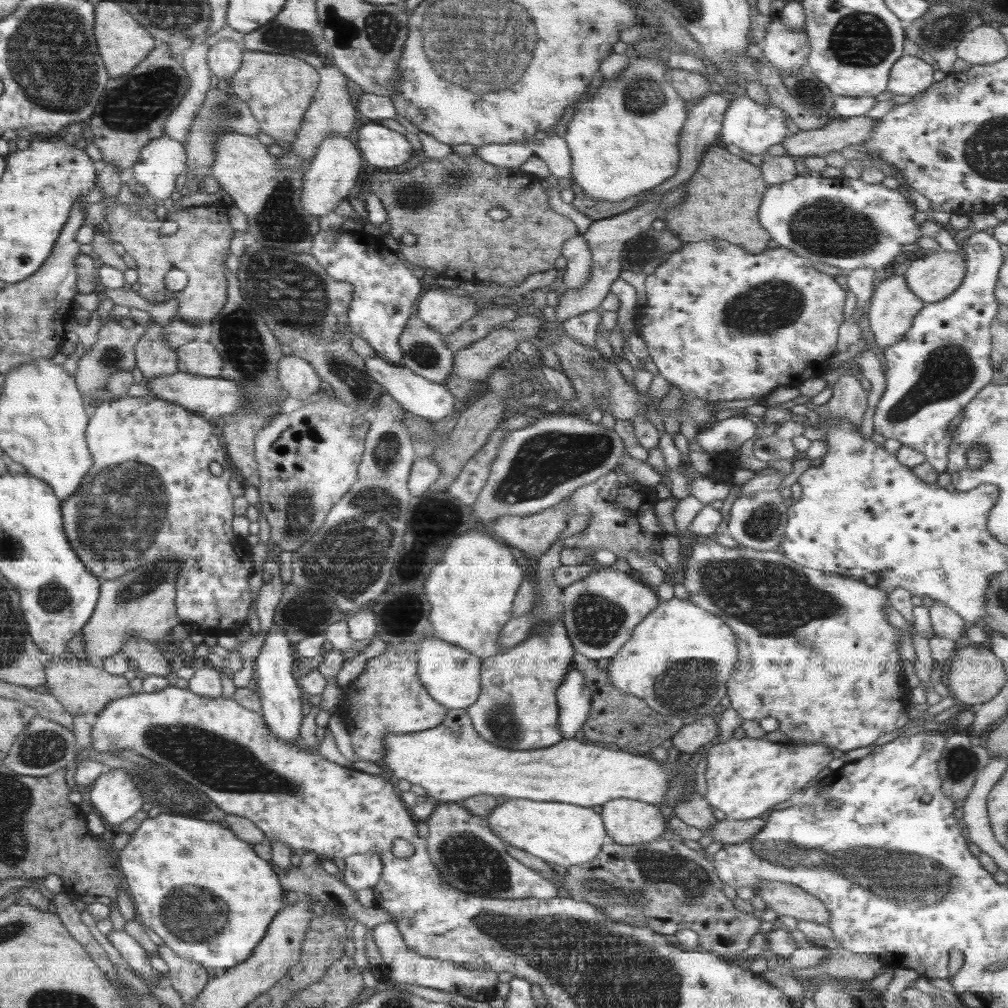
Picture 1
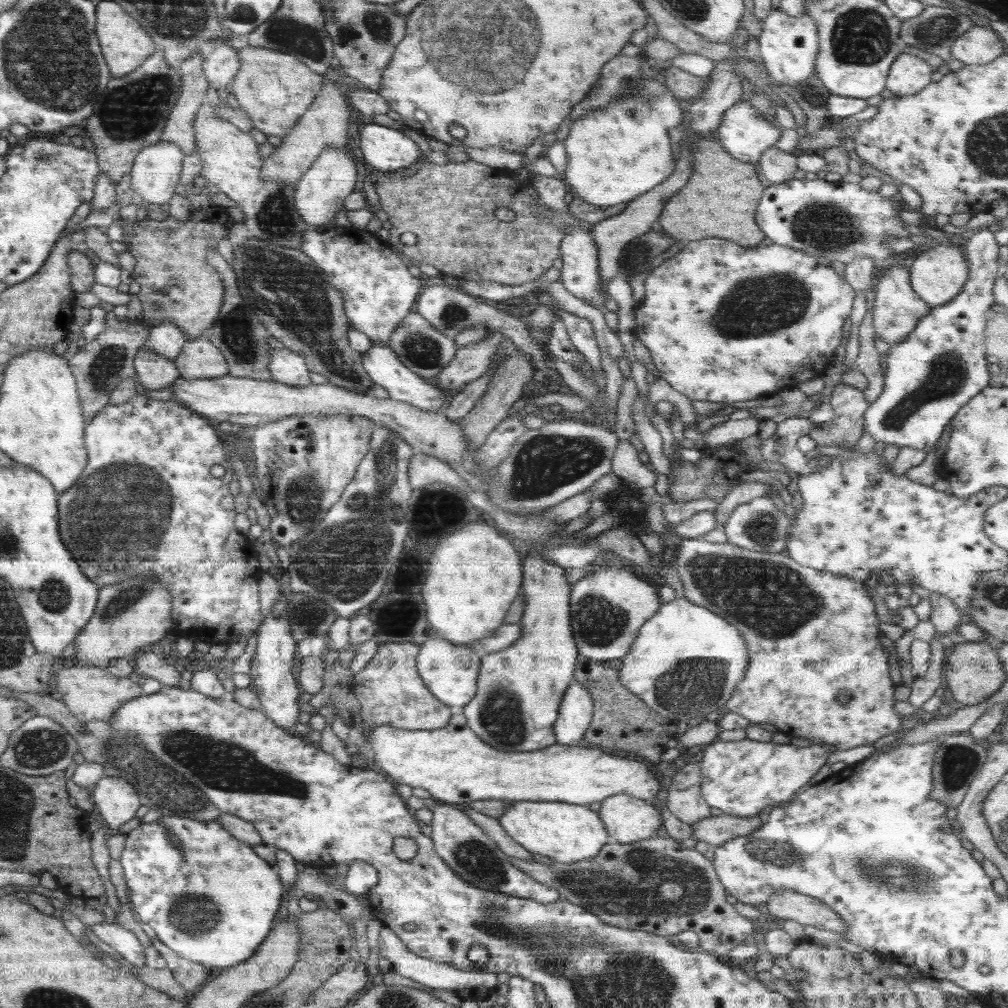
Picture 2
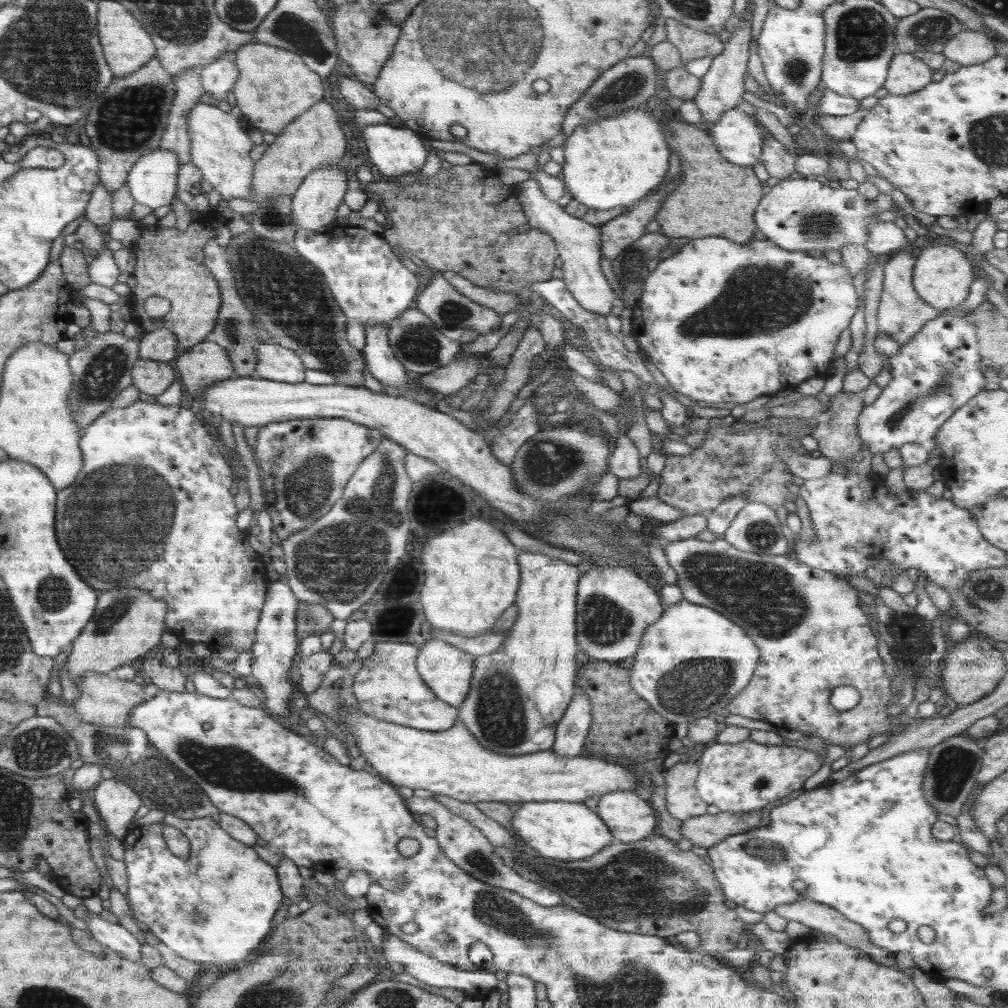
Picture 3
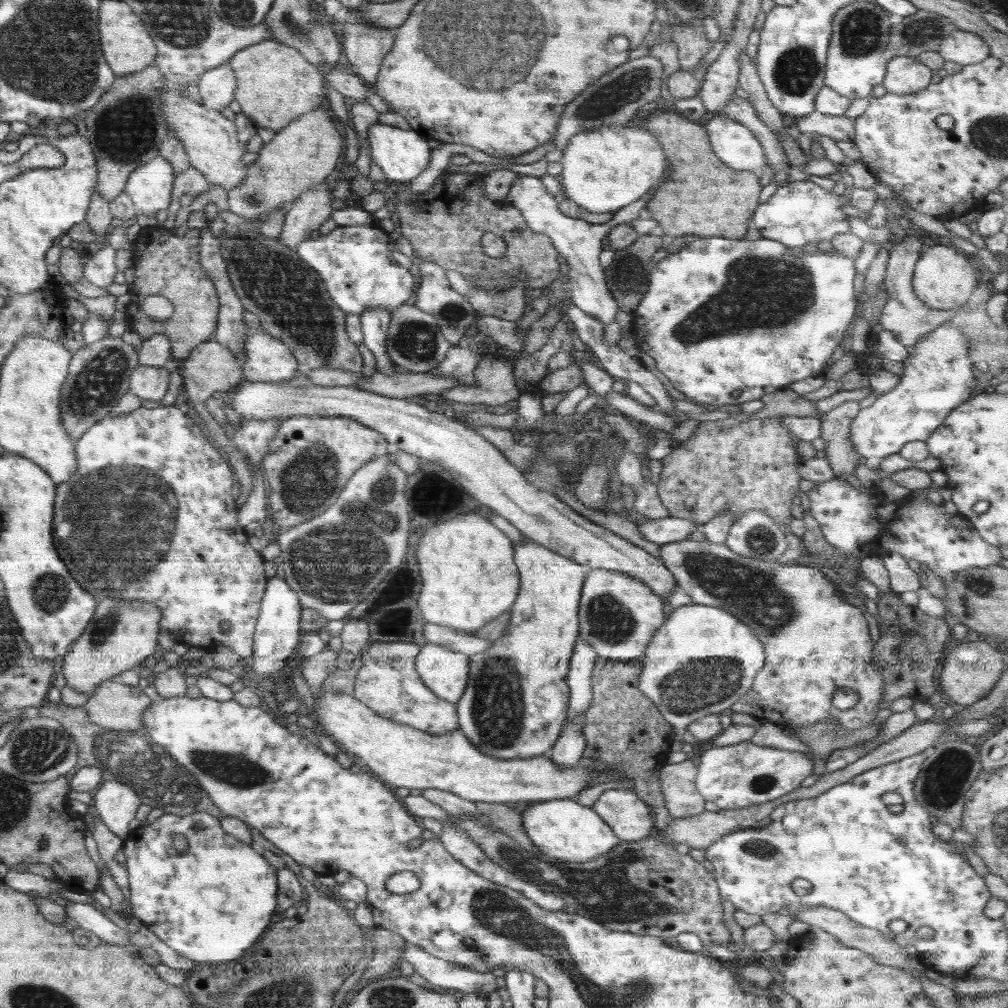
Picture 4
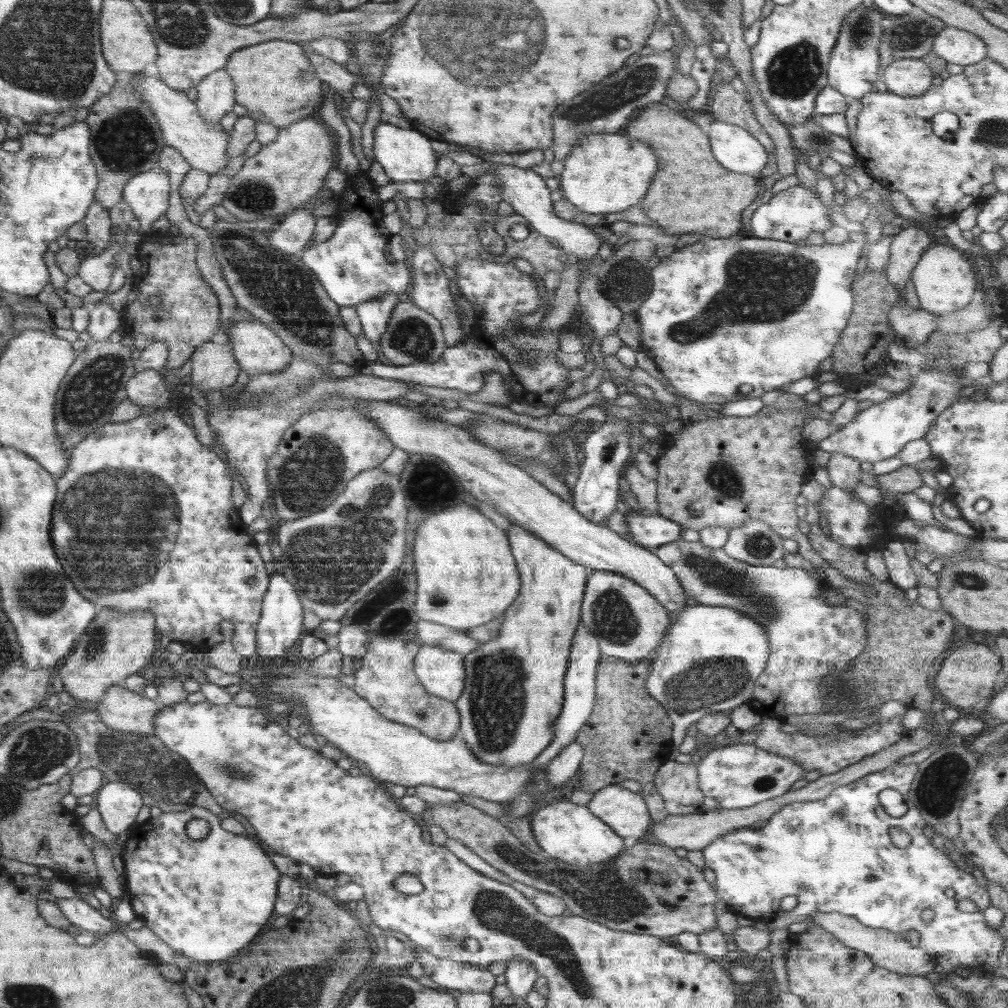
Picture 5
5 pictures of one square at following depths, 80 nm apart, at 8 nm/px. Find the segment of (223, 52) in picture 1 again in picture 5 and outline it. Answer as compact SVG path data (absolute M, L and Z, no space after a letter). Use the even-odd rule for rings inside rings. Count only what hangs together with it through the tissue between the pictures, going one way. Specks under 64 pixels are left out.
M225 69L206 76L196 90L198 99L195 104L198 105L199 112L207 122L219 122L237 103L234 84Z

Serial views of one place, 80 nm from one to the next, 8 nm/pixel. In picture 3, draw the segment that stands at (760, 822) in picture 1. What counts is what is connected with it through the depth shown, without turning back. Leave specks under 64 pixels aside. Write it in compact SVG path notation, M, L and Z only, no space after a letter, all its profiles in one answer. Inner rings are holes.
M762 809L750 812L704 813L683 820L681 833L695 846L708 849L724 840L727 836L743 833L760 824Z

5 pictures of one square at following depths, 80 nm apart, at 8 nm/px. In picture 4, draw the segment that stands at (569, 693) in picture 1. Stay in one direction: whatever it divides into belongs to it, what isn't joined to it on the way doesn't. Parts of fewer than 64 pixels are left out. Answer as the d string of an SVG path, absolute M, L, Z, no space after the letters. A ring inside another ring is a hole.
M585 714L573 718L571 722L564 723L558 742L550 749L550 757L559 763L559 768L572 768L583 756L586 750L586 739L581 733L584 723Z

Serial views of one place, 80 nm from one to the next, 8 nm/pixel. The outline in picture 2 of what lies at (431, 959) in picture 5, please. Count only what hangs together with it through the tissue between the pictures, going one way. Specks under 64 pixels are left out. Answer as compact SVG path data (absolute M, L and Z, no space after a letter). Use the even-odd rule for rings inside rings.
M382 926L378 944L380 945L380 954L384 956L388 962L391 962L396 974L416 981L426 987L433 989L440 988L440 990L454 992L471 990L475 1000L480 1000L482 998L488 998L488 992L490 992L494 986L498 986L496 973L490 974L490 972L482 970L468 971L456 968L456 965L430 960L429 958L424 958L413 953L411 949L400 940L399 935L387 926Z

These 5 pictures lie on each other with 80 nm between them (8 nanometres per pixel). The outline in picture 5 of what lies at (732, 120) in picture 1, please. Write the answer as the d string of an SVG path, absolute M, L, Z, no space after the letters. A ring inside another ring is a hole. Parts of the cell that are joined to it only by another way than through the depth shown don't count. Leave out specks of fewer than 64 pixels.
M715 120L708 134L714 159L731 172L759 176L768 161L764 145L745 128Z

